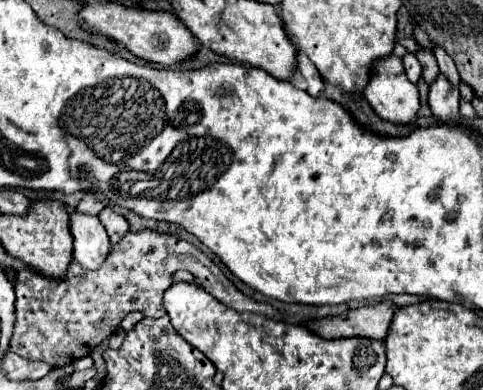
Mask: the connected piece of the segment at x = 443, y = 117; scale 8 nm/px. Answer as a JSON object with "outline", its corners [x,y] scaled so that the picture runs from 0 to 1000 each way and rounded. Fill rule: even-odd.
{"outline":[[[911,185],[903,205],[890,215],[886,236],[886,262],[899,287],[899,297],[911,303],[911,313],[936,313],[948,297],[948,262],[952,262],[952,236],[944,221],[928,210],[928,200]]]}

